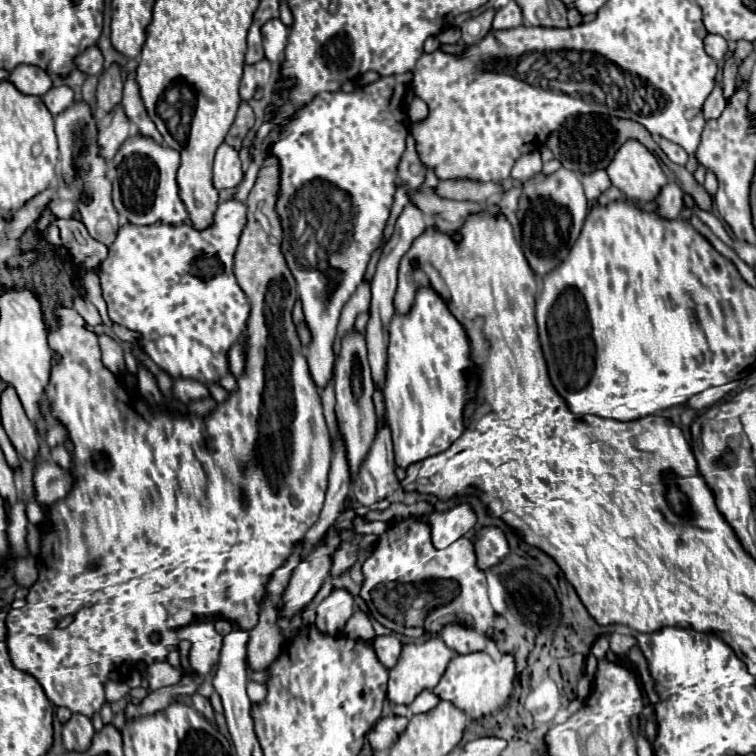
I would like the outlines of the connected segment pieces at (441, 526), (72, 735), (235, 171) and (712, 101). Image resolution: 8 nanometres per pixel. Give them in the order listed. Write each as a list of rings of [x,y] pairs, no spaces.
[[[461,503],[453,509],[449,509],[447,513],[431,513],[431,515],[427,515],[427,519],[433,527],[431,537],[433,537],[433,545],[437,549],[443,549],[449,543],[457,541],[477,523],[477,515],[475,515],[473,507],[467,503]]]
[[[73,715],[63,725],[63,745],[65,751],[87,751],[93,741],[93,725],[83,715]]]
[[[221,145],[213,163],[213,187],[215,189],[235,189],[243,181],[243,169],[239,153],[229,145]]]
[[[715,87],[713,91],[711,91],[711,95],[707,97],[707,101],[705,101],[705,105],[703,105],[703,115],[705,115],[705,119],[709,121],[709,119],[719,119],[721,117],[721,113],[725,111],[725,99],[723,99],[723,93],[721,93],[721,87]]]

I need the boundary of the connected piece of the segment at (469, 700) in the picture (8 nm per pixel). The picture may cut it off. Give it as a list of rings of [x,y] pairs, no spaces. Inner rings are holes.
[[[485,651],[469,653],[469,655],[455,655],[455,659],[449,663],[445,675],[441,677],[439,685],[433,689],[435,695],[441,699],[451,701],[455,707],[459,707],[467,717],[471,719],[483,719],[495,711],[499,711],[497,701],[507,701],[513,689],[515,679],[515,663],[511,655],[503,655],[499,663],[495,663]]]

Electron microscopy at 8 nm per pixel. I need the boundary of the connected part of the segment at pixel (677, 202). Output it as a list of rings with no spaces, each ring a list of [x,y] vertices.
[[[667,183],[661,191],[661,195],[655,199],[655,203],[657,203],[655,213],[661,219],[667,219],[667,221],[677,219],[681,207],[683,207],[683,191],[675,183]]]

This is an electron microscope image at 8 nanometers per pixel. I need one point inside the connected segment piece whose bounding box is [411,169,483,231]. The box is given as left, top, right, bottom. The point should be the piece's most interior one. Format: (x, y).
(450, 214)

